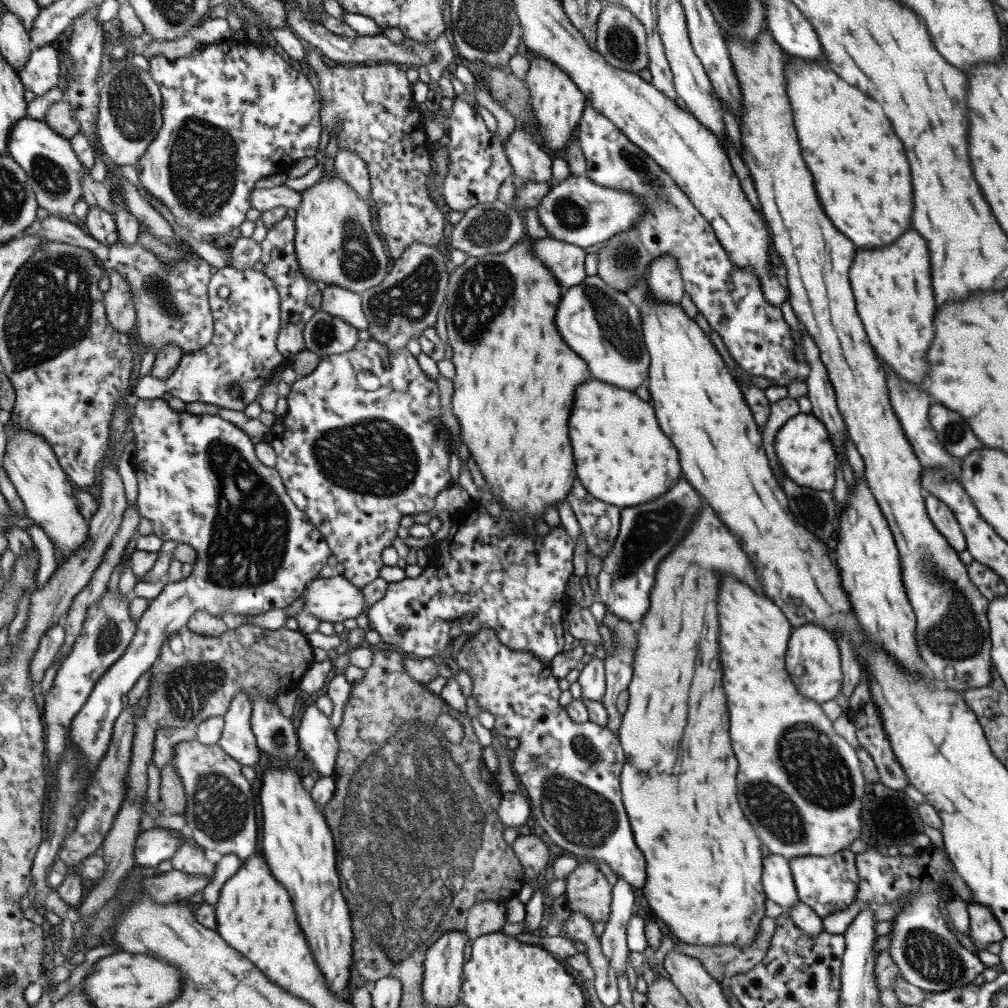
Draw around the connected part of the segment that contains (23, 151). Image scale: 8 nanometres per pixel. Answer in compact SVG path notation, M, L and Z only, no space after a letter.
M27 116L12 128L9 144L8 154L25 169L40 206L50 210L51 214L64 214L67 219L74 219L75 204L84 195L82 176L88 170L70 139L55 132L46 120Z

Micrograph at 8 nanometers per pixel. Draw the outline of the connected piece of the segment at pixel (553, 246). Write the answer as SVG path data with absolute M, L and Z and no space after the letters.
M551 237L532 239L530 250L551 271L555 280L566 289L585 277L583 248Z

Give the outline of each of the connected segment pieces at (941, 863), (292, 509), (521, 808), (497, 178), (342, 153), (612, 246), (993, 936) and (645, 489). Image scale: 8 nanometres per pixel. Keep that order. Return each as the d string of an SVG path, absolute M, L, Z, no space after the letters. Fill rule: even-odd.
M931 843L922 850L916 851L908 857L896 855L891 857L870 846L854 856L855 871L857 871L857 894L855 902L845 908L837 910L829 916L821 918L823 930L830 934L843 935L847 925L859 914L859 911L869 905L887 905L897 899L907 901L901 912L892 918L889 930L889 956L898 968L899 977L905 982L919 987L929 993L940 993L949 989L965 986L987 968L977 954L965 950L957 938L953 936L939 912L939 903L952 898L953 893L948 887L943 873L953 871L948 856L941 848ZM913 894L913 898L909 895Z
M159 398L154 400L139 400L139 402L137 402L137 406L135 406L135 418L132 418L131 431L134 433L134 440L136 443L133 467L138 481L136 507L138 508L139 514L152 523L154 526L153 534L158 538L161 538L161 540L175 540L179 543L194 546L195 550L198 552L198 559L188 577L183 578L177 583L171 582L170 584L167 584L163 588L163 591L150 601L147 609L138 621L138 632L135 633L134 640L129 645L126 653L123 654L118 662L99 679L87 704L82 708L82 712L79 713L72 722L72 743L78 746L80 753L84 756L84 760L79 763L85 763L90 768L92 778L98 769L99 763L110 750L111 741L114 740L115 723L121 716L121 713L126 709L125 704L123 704L123 696L125 696L127 692L131 692L131 688L133 688L133 686L141 680L141 677L156 664L159 655L162 653L162 646L166 641L166 638L171 637L173 633L179 631L187 633L190 618L193 617L198 610L206 610L209 614L220 617L223 616L223 614L227 614L227 612L239 614L241 616L256 616L257 614L263 614L263 612L269 612L271 608L287 608L289 604L293 604L293 602L303 594L303 590L308 587L311 581L318 579L317 576L319 576L319 572L325 568L329 556L334 555L334 551L331 550L330 543L327 542L323 532L319 531L319 528L315 526L314 523L311 523L306 511L301 510L295 504L294 499L291 498L286 483L283 482L282 475L276 468L269 468L269 466L265 466L265 464L261 462L257 457L256 445L251 442L251 437L233 422L227 421L218 415L193 415L184 410L173 412L173 410L169 408L168 402Z
M522 790L505 792L500 796L496 815L505 828L519 828L530 814L530 804Z
M456 97L449 113L449 144L451 165L440 194L450 210L466 211L479 203L495 202L501 183L513 169L504 155L495 132L487 131L481 116L464 97Z
M350 148L339 149L335 157L335 171L343 180L351 183L355 191L367 201L371 200L372 185L367 163L358 155L358 152Z
M588 102L584 105L575 133L578 147L586 162L585 177L603 188L622 190L636 196L646 208L634 223L609 237L605 241L605 246L598 249L596 276L616 291L625 292L632 288L634 280L648 275L650 263L654 258L660 254L674 256L680 270L683 290L696 306L696 312L699 312L708 326L717 332L721 339L720 348L730 354L745 374L765 376L771 379L773 387L787 387L791 382L801 379L797 376L797 361L793 354L790 328L783 321L779 307L764 300L759 279L749 269L740 269L730 261L725 249L718 243L711 225L699 214L681 189L673 184L669 175L647 154L629 142L610 120L599 114Z
M969 903L967 915L969 917L967 937L975 946L975 950L985 951L988 944L1002 940L1003 932L1000 930L996 918L991 916L987 906Z
M587 380L575 388L573 410L569 414L569 442L573 448L573 462L577 480L589 494L601 502L620 509L635 506L658 497L680 478L678 453L659 430L653 408L641 402L633 391L621 390L599 380Z

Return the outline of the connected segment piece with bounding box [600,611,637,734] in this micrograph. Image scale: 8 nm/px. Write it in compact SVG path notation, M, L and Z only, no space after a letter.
M609 611L604 612L601 622L618 636L610 655L603 659L605 690L600 701L607 711L608 723L605 727L616 734L622 714L616 711L615 701L617 695L626 690L632 677L631 666L637 646L636 624L616 617Z

